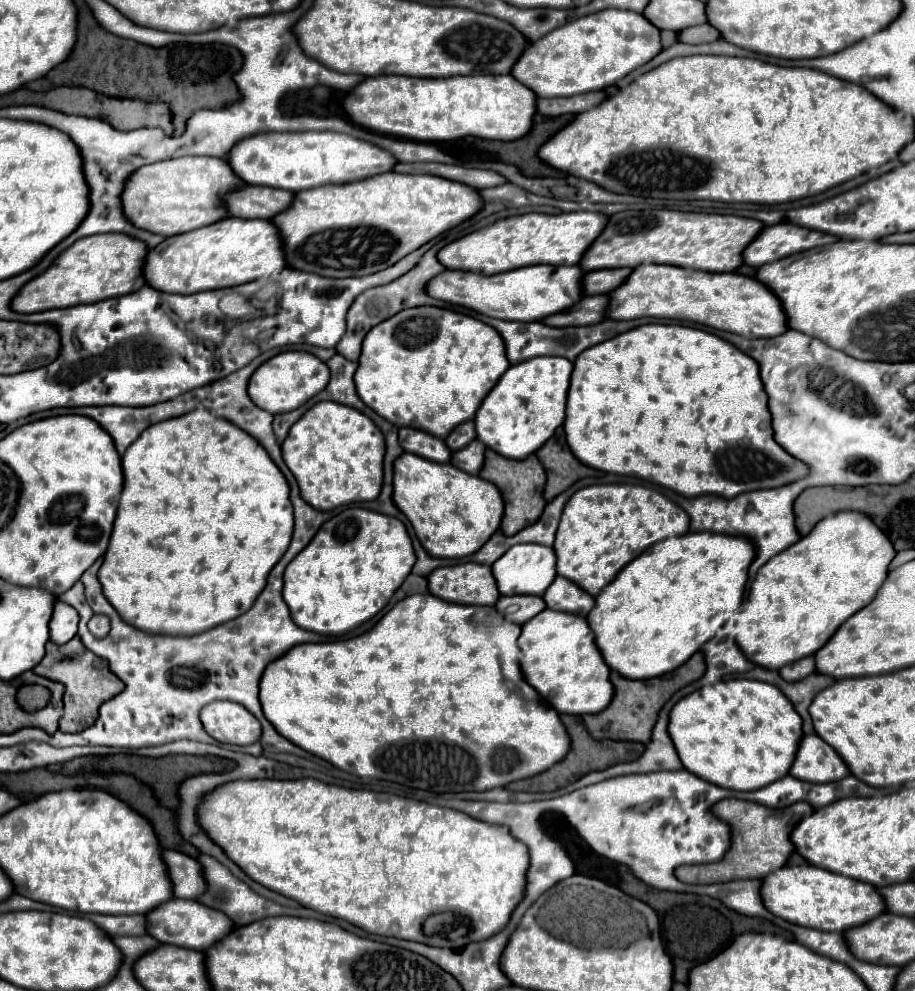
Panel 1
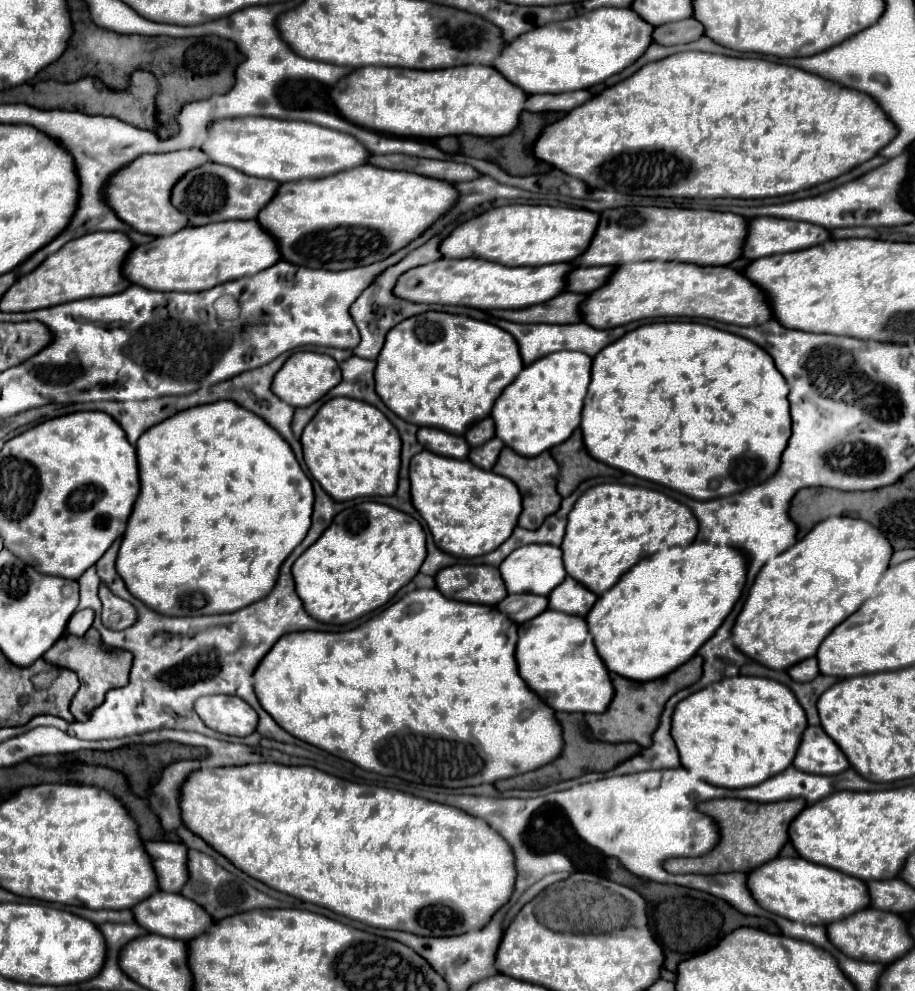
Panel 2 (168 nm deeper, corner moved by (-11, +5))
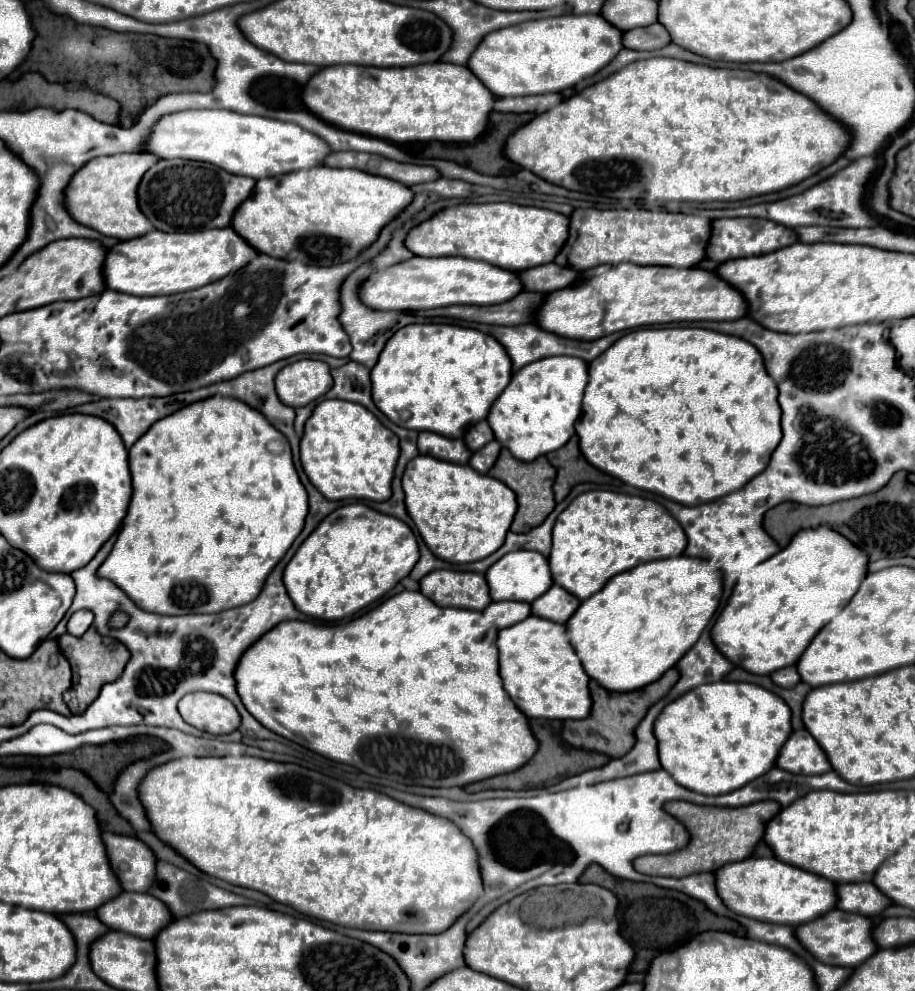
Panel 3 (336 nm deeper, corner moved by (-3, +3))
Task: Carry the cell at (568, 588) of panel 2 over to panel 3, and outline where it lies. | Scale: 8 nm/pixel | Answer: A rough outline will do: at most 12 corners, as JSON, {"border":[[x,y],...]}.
{"border":[[554,584],[530,606],[534,616],[564,624],[580,606]]}

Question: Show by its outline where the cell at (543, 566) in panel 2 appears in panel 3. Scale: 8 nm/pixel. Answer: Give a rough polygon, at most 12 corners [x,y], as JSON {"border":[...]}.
{"border":[[510,552],[486,582],[494,602],[534,602],[552,586],[540,552]]}

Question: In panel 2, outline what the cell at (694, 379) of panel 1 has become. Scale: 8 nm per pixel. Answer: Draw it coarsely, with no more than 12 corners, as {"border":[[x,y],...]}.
{"border":[[644,324],[592,360],[588,452],[696,500],[772,478],[752,340]]}

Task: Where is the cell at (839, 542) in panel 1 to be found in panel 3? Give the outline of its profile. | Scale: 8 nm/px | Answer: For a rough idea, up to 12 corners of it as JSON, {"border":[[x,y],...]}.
{"border":[[818,526],[740,574],[710,630],[734,666],[798,662],[864,550]]}

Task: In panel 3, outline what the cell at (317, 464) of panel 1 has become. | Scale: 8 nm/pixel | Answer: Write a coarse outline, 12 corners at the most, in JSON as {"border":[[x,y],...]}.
{"border":[[322,400],[300,440],[328,500],[388,500],[396,434]]}

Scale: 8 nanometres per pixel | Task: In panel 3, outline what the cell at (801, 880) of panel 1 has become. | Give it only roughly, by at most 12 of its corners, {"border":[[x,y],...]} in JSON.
{"border":[[776,858],[714,872],[728,910],[804,924],[836,908],[836,886]]}

